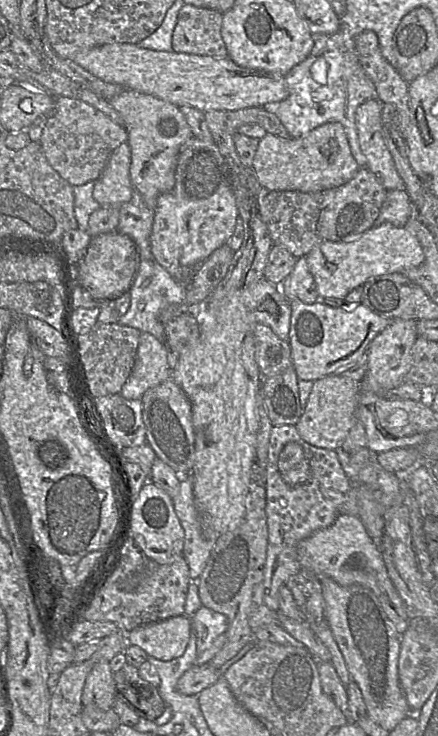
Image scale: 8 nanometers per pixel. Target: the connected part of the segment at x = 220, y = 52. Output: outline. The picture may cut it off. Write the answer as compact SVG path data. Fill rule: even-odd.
M185 4L179 11L172 35L172 51L227 58L221 29L223 13Z

